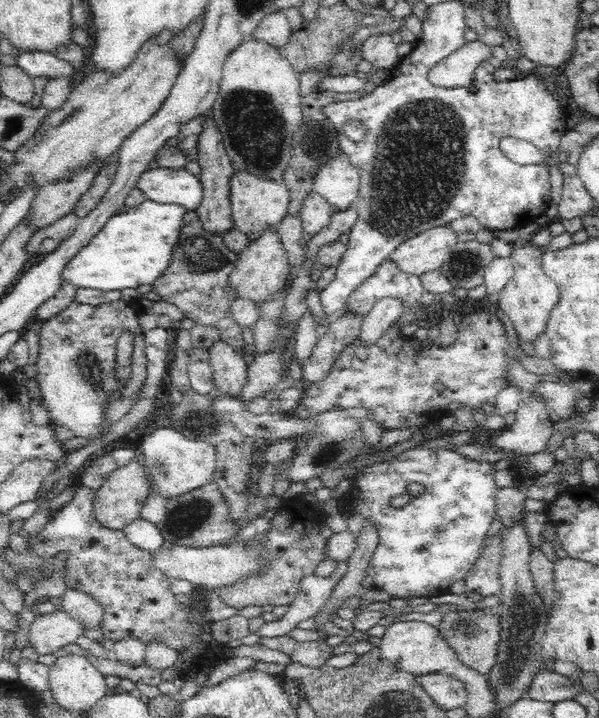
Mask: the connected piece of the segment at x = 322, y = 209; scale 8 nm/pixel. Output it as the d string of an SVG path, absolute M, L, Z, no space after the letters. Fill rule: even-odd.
M314 190L304 199L299 213L304 234L308 233L310 236L318 234L332 216L330 203Z

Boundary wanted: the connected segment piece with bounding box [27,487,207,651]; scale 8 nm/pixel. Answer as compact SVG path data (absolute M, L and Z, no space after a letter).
M78 488L74 498L61 510L51 515L51 520L42 528L42 531L27 539L29 550L36 552L41 558L54 558L60 552L68 553L65 564L65 584L67 587L88 594L102 606L101 630L108 645L126 637L136 637L142 640L142 643L146 643L146 646L151 640L158 639L160 643L179 651L196 639L203 638L207 631L207 623L194 621L194 614L198 611L192 609L192 606L178 603L175 593L169 588L170 578L151 563L154 558L152 552L133 546L128 541L126 533L102 527L94 519L94 513L92 513L94 496L96 492L90 488Z

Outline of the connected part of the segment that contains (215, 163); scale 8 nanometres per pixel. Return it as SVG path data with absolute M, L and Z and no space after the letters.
M210 112L205 116L202 125L204 125L204 130L202 130L200 138L198 138L195 151L198 153L197 161L201 168L201 172L197 177L202 185L203 193L195 211L198 213L200 221L202 221L204 229L210 231L210 233L222 235L235 226L231 217L230 200L230 177L233 175L235 168L225 150L223 135L217 128L214 117Z

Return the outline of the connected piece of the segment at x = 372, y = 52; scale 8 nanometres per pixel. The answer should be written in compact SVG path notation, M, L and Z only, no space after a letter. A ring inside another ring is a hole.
M372 34L360 45L364 59L372 63L374 68L391 71L400 62L397 45L388 34Z

